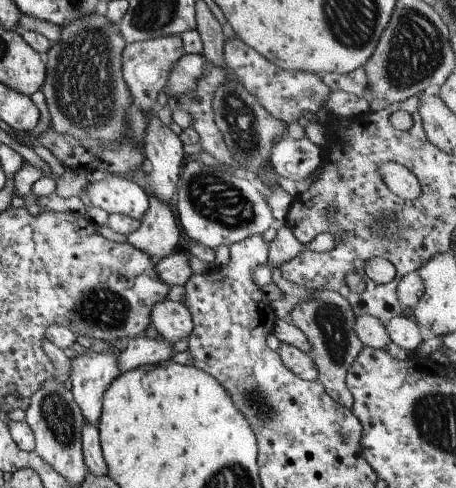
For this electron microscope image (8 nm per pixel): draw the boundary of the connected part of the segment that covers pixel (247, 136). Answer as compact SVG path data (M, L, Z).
M228 80L215 91L213 108L214 121L223 133L226 145L234 156L237 165L246 169L246 174L250 175L251 179L258 185L264 185L268 189L266 201L275 221L280 221L284 225L293 197L275 181L278 175L270 165L269 153L276 143L276 136L282 137L284 135L287 137L288 124L272 117L251 93L248 93L242 85L236 83L236 80Z

